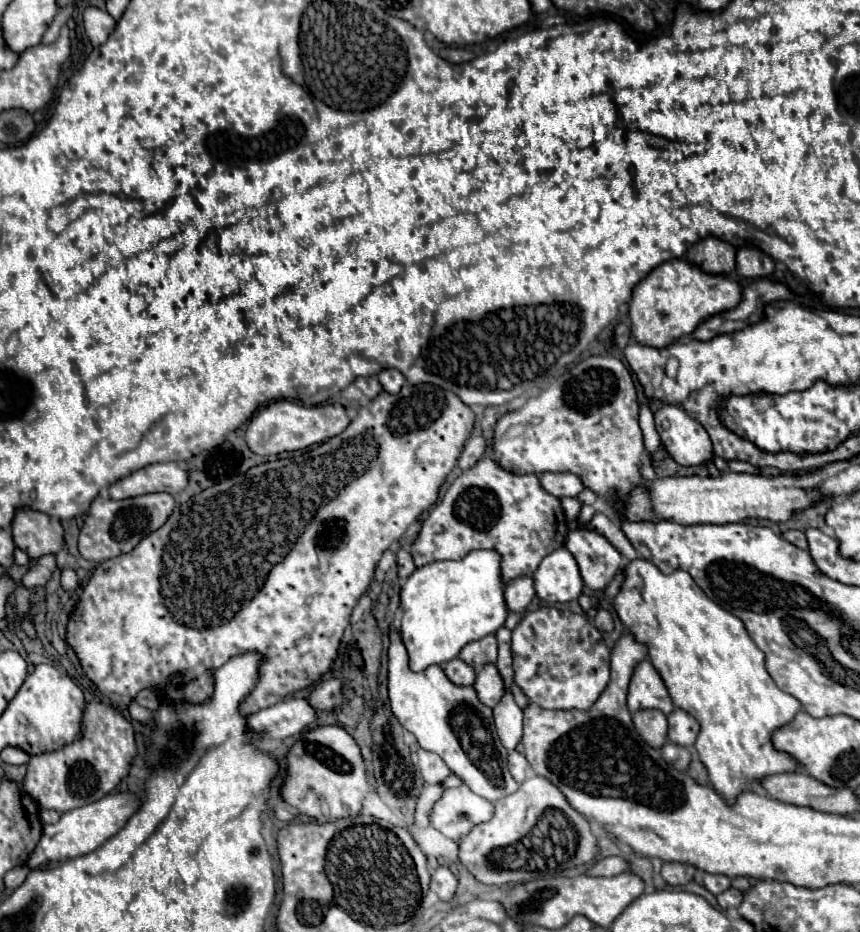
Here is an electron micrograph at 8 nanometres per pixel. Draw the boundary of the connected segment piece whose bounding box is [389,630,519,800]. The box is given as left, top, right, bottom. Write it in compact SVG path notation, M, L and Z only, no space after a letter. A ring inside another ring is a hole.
M399 630L389 632L389 698L395 718L409 730L423 750L431 750L457 774L475 794L499 800L519 788L507 770L507 750L499 742L493 712L481 704L473 686L453 684L443 666L429 666L423 672L409 670L407 650Z

